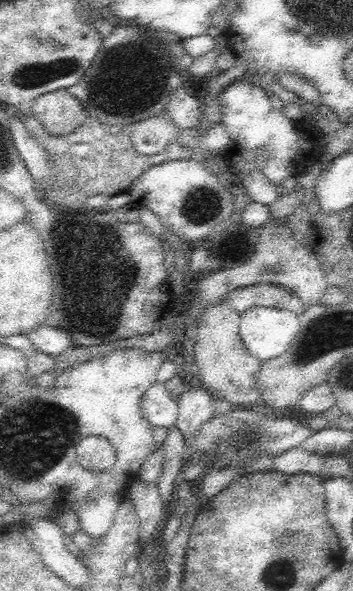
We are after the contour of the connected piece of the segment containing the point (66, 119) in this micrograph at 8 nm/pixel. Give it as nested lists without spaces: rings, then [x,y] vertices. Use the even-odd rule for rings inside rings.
[[[55,90],[38,96],[31,105],[30,115],[39,120],[51,137],[68,136],[78,130],[87,118],[87,111],[68,92]]]

